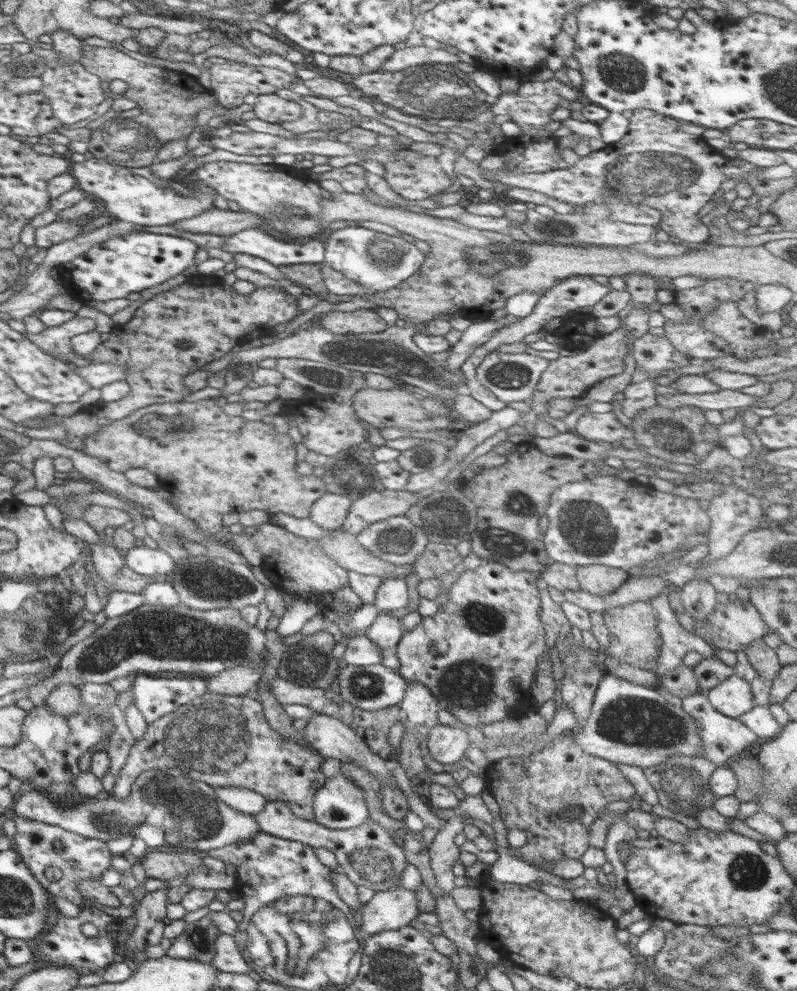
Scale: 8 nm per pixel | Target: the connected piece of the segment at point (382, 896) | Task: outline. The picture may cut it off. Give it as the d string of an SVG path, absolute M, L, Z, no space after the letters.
M397 886L391 890L374 892L360 908L361 930L364 937L377 932L397 930L407 925L419 913L415 892Z

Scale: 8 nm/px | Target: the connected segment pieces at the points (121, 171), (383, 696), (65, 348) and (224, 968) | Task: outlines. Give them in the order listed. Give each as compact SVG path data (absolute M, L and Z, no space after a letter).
M92 157L79 163L69 163L68 171L75 179L76 188L94 197L98 204L105 207L105 215L135 226L173 225L214 208L215 191L195 176L187 175L187 172L180 171L173 178L176 186L182 190L174 193L144 172L109 164L99 158Z
M371 664L367 666L341 665L333 687L345 703L360 710L373 711L398 704L406 692L405 685L404 678L394 670L382 664Z
M75 316L72 320L63 322L59 326L45 328L42 333L27 333L26 337L45 354L68 363L69 359L75 357L69 344L70 338L93 330L95 325L95 322L91 318L79 318L79 316Z
M219 934L215 938L215 952L211 964L218 973L245 974L250 971L245 959L237 949L233 935Z

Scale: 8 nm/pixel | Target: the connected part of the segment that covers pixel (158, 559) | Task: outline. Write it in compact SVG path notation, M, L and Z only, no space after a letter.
M145 545L133 546L122 557L124 566L143 576L165 574L173 571L172 558L161 549L151 549Z

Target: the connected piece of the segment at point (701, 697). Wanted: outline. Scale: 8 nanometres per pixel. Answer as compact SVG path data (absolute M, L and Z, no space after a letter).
M704 692L687 695L681 700L682 710L696 722L698 726L698 736L702 742L702 757L711 762L716 767L724 766L725 763L749 747L757 738L741 724L737 719L731 719L717 713L708 702Z

